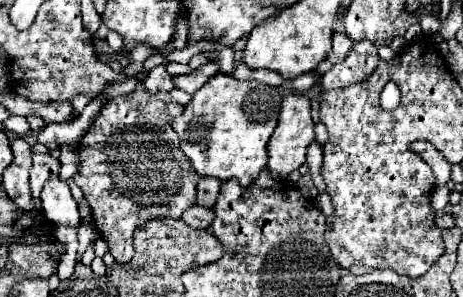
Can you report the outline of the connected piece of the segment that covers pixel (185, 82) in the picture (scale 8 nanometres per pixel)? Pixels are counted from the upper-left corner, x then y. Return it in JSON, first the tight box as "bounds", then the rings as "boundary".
{"bounds":[172,63,220,93],"boundary":[[[206,63],[206,65],[202,65],[200,69],[196,69],[196,71],[190,71],[190,73],[186,73],[186,75],[174,75],[172,77],[172,83],[178,87],[178,89],[182,89],[182,91],[186,91],[186,93],[196,93],[198,91],[198,87],[202,87],[212,75],[216,75],[220,69],[218,69],[218,65],[216,63]]]}

